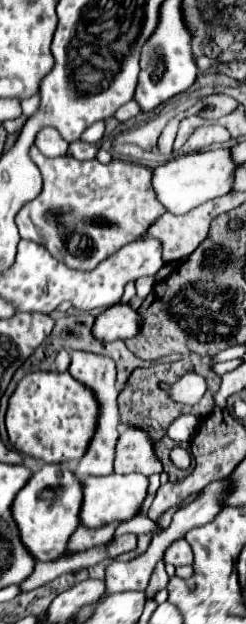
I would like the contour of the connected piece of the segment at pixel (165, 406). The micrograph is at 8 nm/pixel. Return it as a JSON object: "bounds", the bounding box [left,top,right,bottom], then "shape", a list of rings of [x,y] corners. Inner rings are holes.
{"bounds":[117,356,221,442],"shape":[[[197,356],[197,364],[195,364],[195,360],[191,358],[191,360],[179,360],[179,362],[171,362],[171,364],[155,364],[155,366],[149,366],[149,368],[137,368],[137,370],[129,376],[129,380],[125,382],[125,388],[121,390],[121,394],[119,394],[119,398],[117,398],[117,402],[119,402],[119,412],[121,412],[121,422],[127,424],[127,426],[143,428],[147,434],[151,434],[151,440],[157,442],[159,438],[163,438],[163,436],[167,434],[169,424],[171,424],[175,418],[179,418],[181,414],[193,414],[193,416],[199,418],[199,420],[203,420],[207,414],[211,414],[211,410],[213,410],[213,406],[215,406],[213,396],[215,396],[215,392],[219,390],[219,382],[221,382],[221,378],[211,372],[211,358],[201,358],[201,356]],[[189,370],[199,372],[199,374],[205,378],[205,382],[207,382],[207,392],[205,392],[205,396],[201,398],[201,402],[195,404],[195,406],[183,406],[183,404],[173,402],[173,400],[167,396],[167,392],[159,386],[161,382],[175,382],[179,376],[183,376],[183,374],[189,372]]]}

